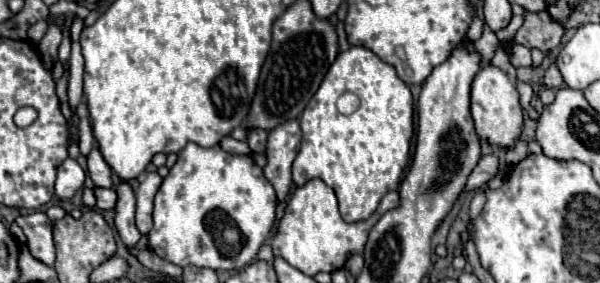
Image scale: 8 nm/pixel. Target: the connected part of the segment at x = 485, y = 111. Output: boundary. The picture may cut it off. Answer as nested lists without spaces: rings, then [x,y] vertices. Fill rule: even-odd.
[[[492,64],[480,68],[480,72],[474,76],[470,94],[472,94],[472,118],[478,136],[492,144],[510,148],[522,132],[522,106],[518,102],[516,86],[508,80],[506,72],[502,72]]]

